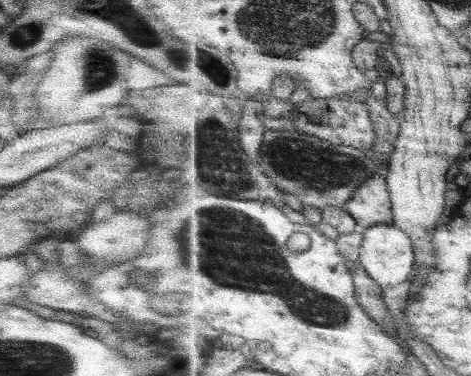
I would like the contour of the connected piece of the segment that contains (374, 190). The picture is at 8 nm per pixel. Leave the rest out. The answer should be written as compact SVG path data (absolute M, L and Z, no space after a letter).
M373 174L367 182L365 182L355 193L353 199L347 202L346 208L353 217L357 219L360 225L367 228L373 226L382 226L383 224L394 223L394 204L392 203L392 195L388 186L388 178L383 174Z

